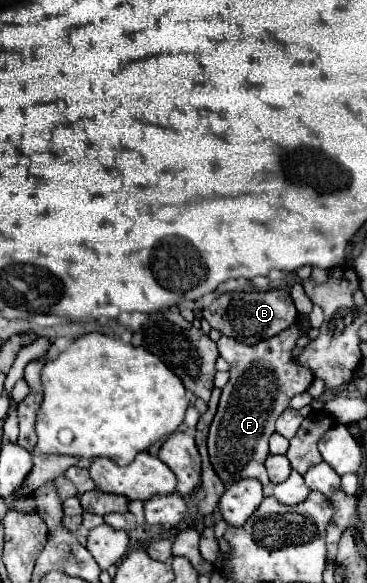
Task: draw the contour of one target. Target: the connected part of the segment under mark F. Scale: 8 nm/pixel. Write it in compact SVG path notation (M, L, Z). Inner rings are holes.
M292 326L256 346L246 346L226 336L216 342L220 356L230 364L230 380L222 390L218 412L210 426L208 452L210 462L224 484L232 484L240 478L258 478L266 490L270 488L272 482L268 480L264 460L268 456L268 438L274 432L274 422L288 408L288 400L294 394L306 392L314 380L312 372L296 366L296 360L290 354L298 338L298 328Z

